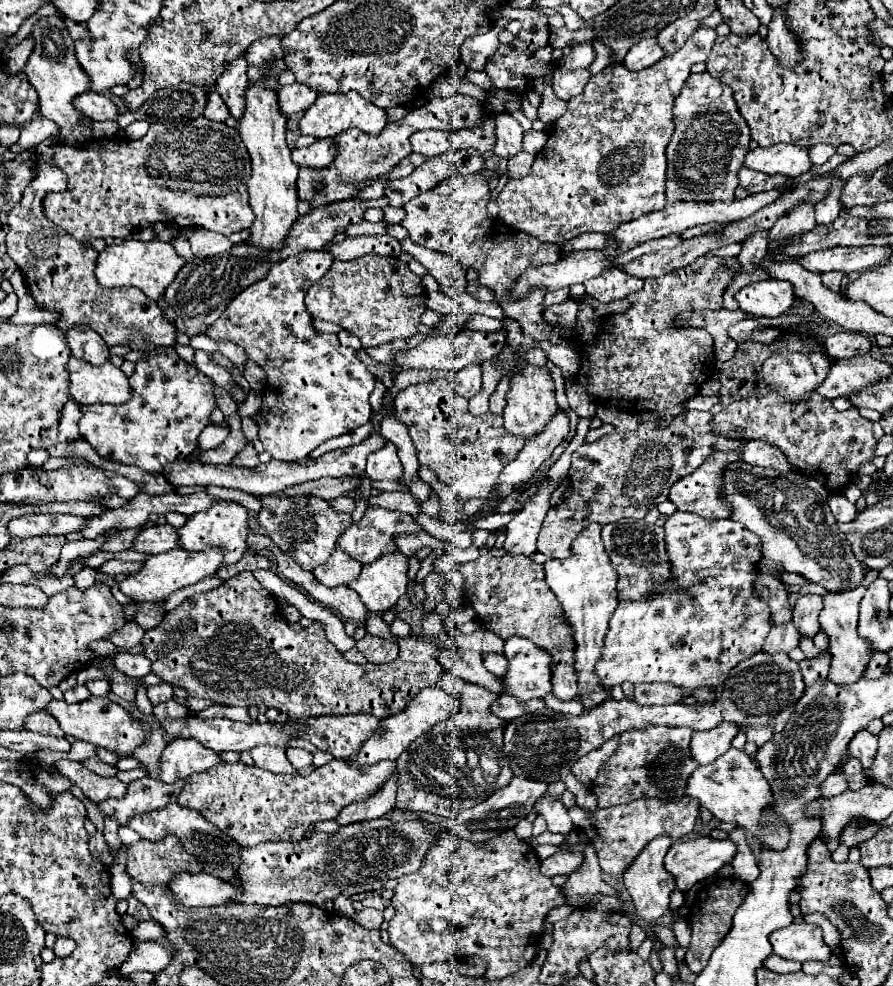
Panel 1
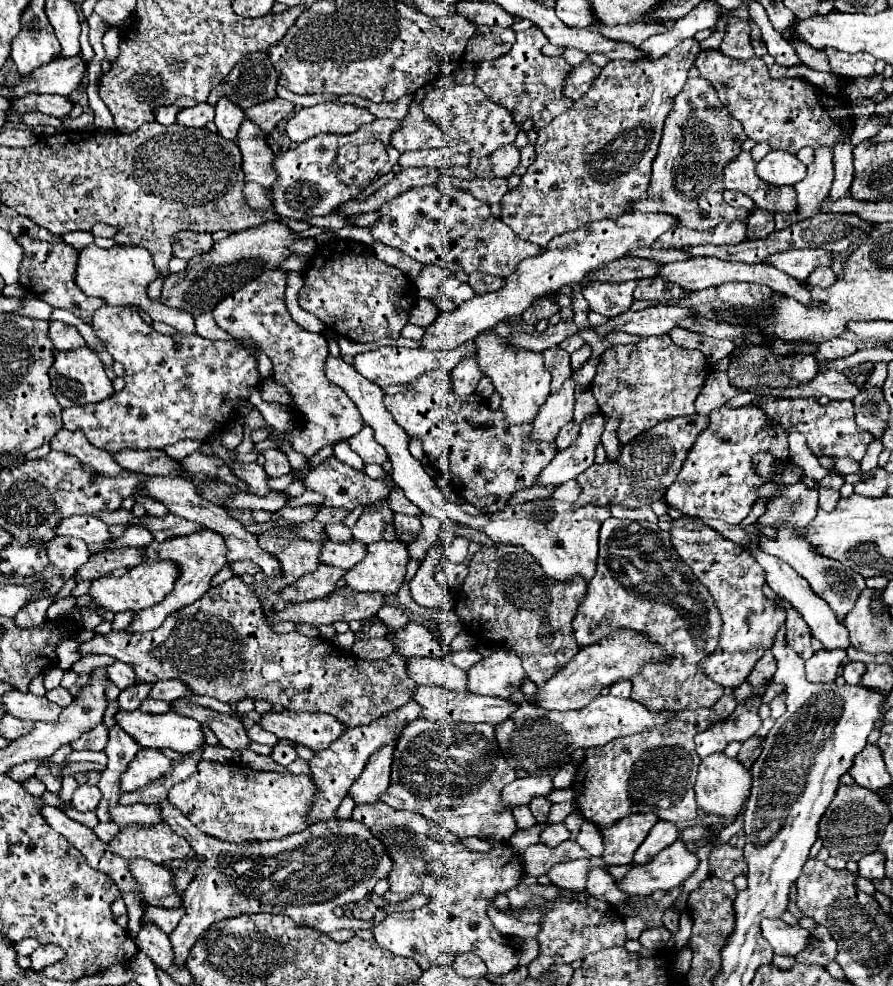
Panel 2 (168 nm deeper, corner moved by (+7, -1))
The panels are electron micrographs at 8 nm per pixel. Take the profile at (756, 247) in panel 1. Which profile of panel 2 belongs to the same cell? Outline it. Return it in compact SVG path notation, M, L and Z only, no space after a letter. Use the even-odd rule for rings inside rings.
M755 210L747 218L747 238L765 238L775 230L773 214L765 210Z

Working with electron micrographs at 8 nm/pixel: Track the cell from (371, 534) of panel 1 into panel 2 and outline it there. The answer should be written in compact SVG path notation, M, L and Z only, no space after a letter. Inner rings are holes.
M351 540L349 544L347 542L323 542L319 562L337 566L343 570L351 570L357 562L365 558L365 552L367 552L367 546L355 540Z

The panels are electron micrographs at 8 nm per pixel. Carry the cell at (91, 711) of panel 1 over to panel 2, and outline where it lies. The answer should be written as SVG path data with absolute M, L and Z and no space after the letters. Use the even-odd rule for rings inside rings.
M13 690L5 694L3 698L5 712L19 718L19 720L31 720L31 722L57 722L57 716L61 708L53 702L49 702L45 696L35 696L31 692L19 692Z

